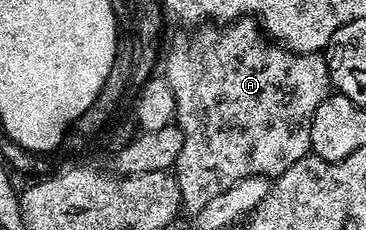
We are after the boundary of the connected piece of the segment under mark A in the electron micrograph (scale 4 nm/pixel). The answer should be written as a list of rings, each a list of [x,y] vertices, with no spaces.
[[[241,18],[231,26],[208,26],[200,32],[184,49],[181,50],[180,56],[172,56],[168,60],[168,72],[166,79],[170,90],[174,92],[174,102],[176,103],[176,113],[174,115],[174,124],[180,128],[184,135],[182,150],[178,154],[175,165],[174,175],[176,185],[180,191],[180,202],[185,209],[188,208],[195,214],[205,211],[215,200],[218,194],[230,190],[243,180],[250,180],[253,176],[262,176],[265,178],[275,178],[281,176],[287,168],[296,160],[301,160],[303,156],[309,155],[312,143],[310,142],[310,126],[318,106],[323,102],[324,97],[329,95],[330,81],[328,78],[328,61],[323,55],[314,52],[292,52],[283,46],[277,46],[275,43],[266,39],[261,25],[252,18]]]

